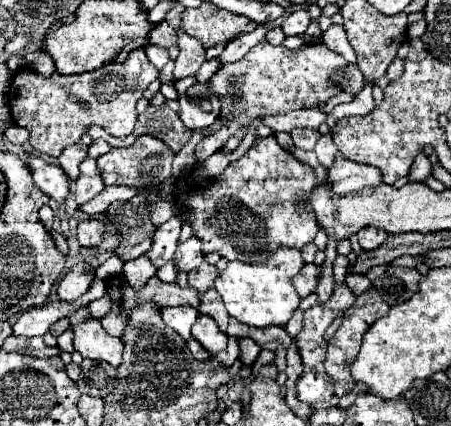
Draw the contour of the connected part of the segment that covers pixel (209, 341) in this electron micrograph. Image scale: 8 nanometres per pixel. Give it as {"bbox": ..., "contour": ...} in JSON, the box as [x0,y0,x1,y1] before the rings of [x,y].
{"bbox":[193,315,227,353],"contour":[[[199,315],[195,325],[193,325],[193,337],[209,351],[209,353],[219,353],[227,345],[227,335],[219,331],[217,323],[207,317]]]}

